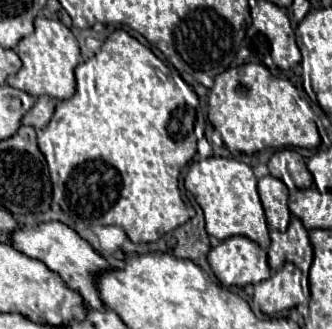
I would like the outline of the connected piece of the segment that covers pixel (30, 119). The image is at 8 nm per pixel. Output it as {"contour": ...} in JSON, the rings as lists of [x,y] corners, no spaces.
{"contour":[[[38,97],[34,107],[24,115],[22,119],[22,125],[32,125],[32,127],[46,127],[48,121],[52,119],[52,113],[54,113],[54,107],[56,107],[56,99],[54,97]]]}

